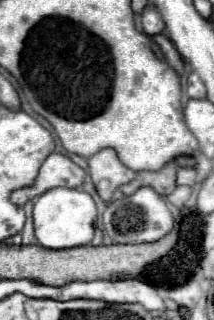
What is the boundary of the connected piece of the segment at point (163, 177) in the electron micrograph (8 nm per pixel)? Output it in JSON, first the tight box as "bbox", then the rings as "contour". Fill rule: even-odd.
{"bbox":[120,161,178,195],"contour":[[[170,161],[170,163],[166,163],[166,165],[164,165],[162,169],[158,169],[158,171],[140,171],[134,181],[122,185],[120,189],[122,189],[124,195],[130,195],[130,193],[134,193],[138,187],[148,185],[148,187],[156,189],[160,195],[170,195],[170,193],[174,191],[174,187],[176,187],[176,171],[178,171],[176,161]]]}

